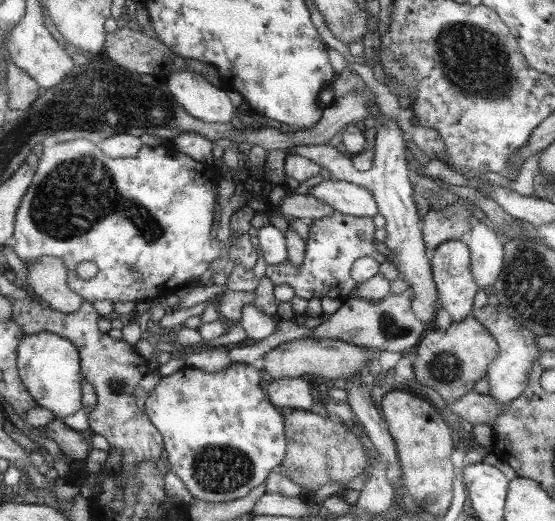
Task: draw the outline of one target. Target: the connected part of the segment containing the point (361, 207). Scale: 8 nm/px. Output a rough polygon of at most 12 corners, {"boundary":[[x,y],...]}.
{"boundary":[[321,180],[308,195],[335,212],[371,218],[375,200],[364,187]]}

